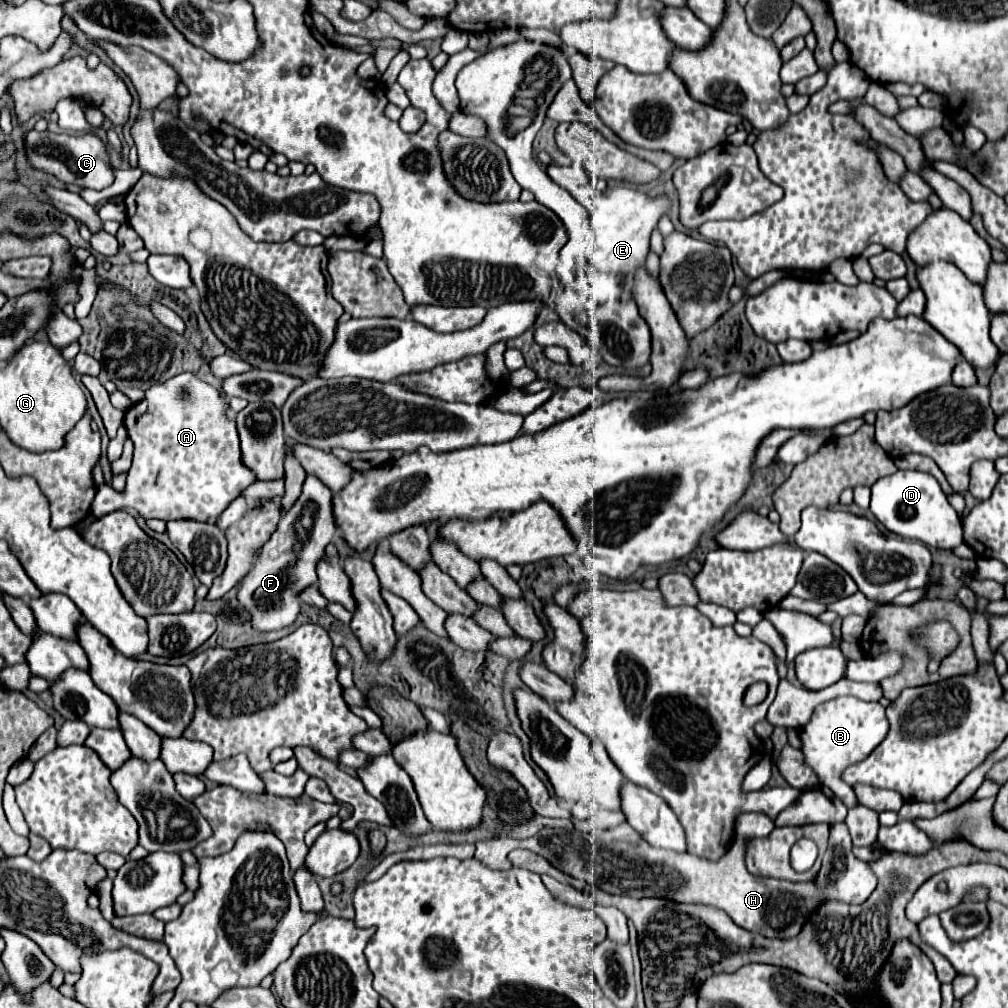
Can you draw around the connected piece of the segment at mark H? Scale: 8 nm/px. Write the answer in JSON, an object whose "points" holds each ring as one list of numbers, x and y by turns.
{"points":[[760,812,740,814,736,820,738,836,734,846,718,862,698,858,692,854,676,854,674,850,658,850,648,846,628,822,616,828,602,830,602,842,596,854,596,876,602,890,610,894,624,894,632,898,666,898,674,902,702,902,724,910,740,928,758,932,768,938,796,936,808,916,826,898,842,900,846,904,862,904,876,888,876,874,868,862,862,862,852,852,852,842,846,824,832,824,828,848,822,858,822,868,812,882,784,882,774,878,758,878,746,870,744,840,746,836,768,836,774,830,770,816]]}

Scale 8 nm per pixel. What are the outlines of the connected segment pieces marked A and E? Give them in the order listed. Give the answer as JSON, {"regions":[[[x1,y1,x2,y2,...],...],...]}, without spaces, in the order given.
{"regions":[[[182,372,168,382,150,386,144,392,144,400,126,410,124,426,134,444,134,460,128,472,126,492,120,494,106,484,98,486,90,510,95,518,120,508,134,508,144,520,160,518,168,522,176,518,192,518,196,522,216,522,226,506,252,484,254,474,242,464,236,420,228,412,228,402,222,398,220,390,206,384,192,372]],[[618,186,608,194,596,194,588,204,586,210,590,212,592,220,592,234,596,240,596,262,606,272,620,272,630,274,636,268,644,266,646,254,650,250,650,234,656,228,662,214,666,214,670,202,666,196,650,198,646,192,634,186]]]}

